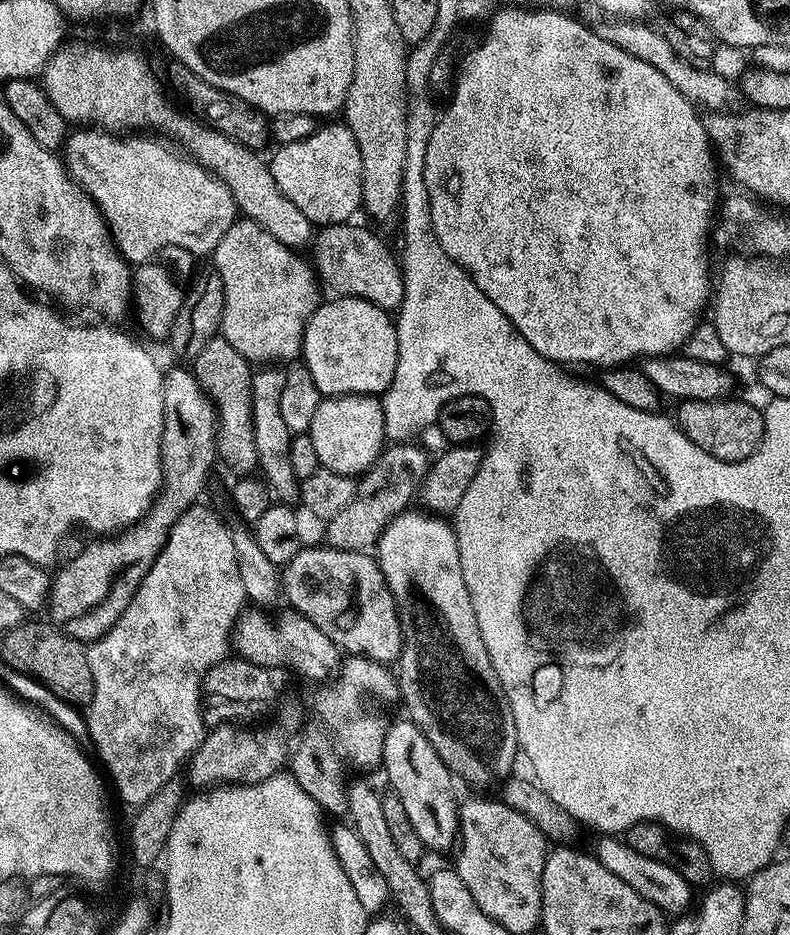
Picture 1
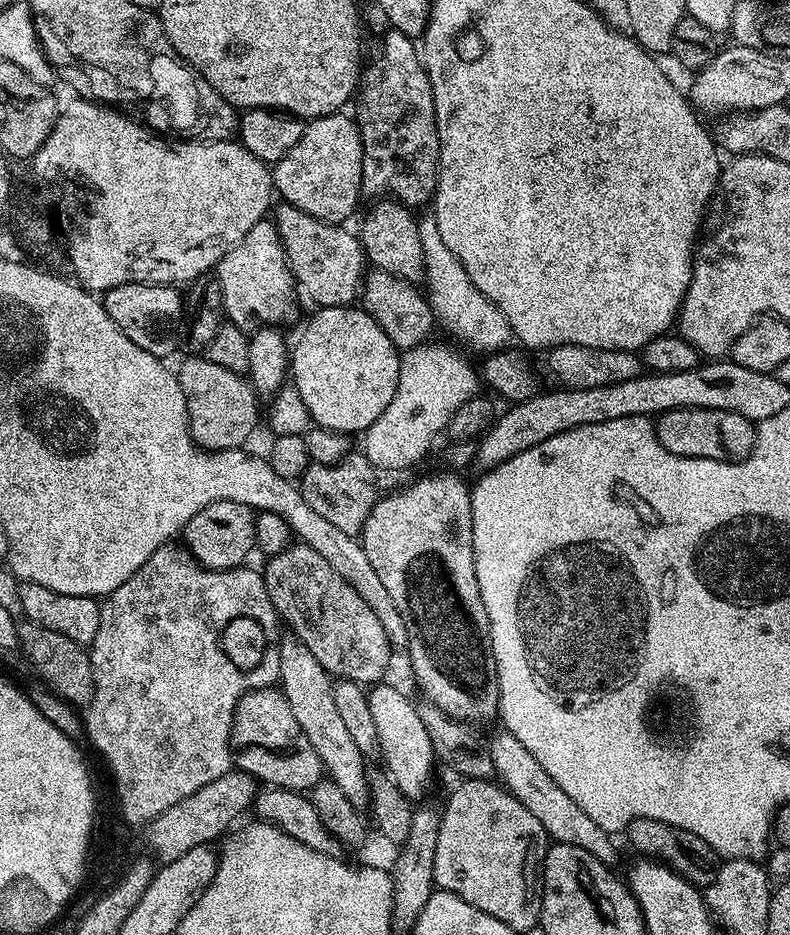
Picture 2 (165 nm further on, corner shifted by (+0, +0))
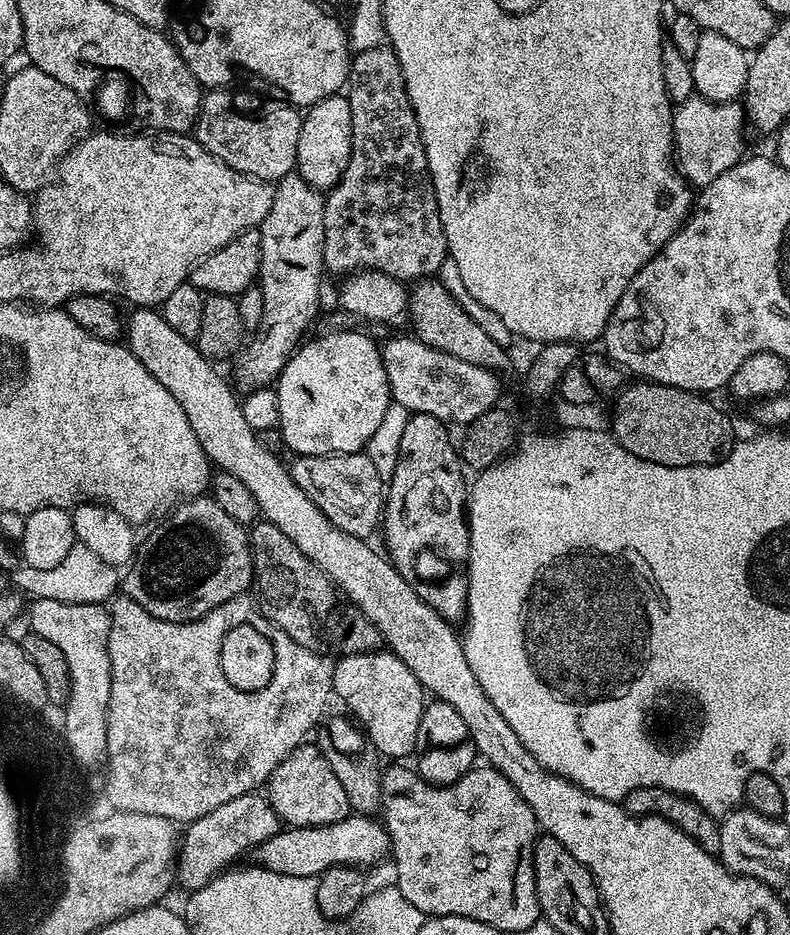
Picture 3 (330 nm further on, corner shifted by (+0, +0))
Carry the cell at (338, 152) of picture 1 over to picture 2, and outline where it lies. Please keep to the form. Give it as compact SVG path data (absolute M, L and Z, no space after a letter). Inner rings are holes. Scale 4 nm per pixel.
M351 115L315 117L305 127L298 146L274 166L274 188L279 199L327 224L343 225L362 197L364 147L360 128Z

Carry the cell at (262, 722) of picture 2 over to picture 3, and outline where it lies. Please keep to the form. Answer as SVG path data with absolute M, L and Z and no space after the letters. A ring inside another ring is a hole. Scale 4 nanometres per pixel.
M305 742L299 748L295 748L273 770L266 785L266 796L271 800L276 815L288 828L330 826L334 822L342 822L350 815L342 782L338 782L334 770L330 770L330 762L326 762L319 747L312 742Z

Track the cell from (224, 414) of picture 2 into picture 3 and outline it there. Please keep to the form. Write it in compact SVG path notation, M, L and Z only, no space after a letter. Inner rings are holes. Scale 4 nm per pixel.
M295 170L275 181L270 214L266 214L264 221L258 225L258 287L264 295L262 306L266 327L256 334L261 336L256 336L253 340L251 337L247 341L246 347L235 361L234 384L241 393L247 394L256 388L275 385L280 379L280 371L305 339L304 331L316 320L316 311L320 308L320 279L326 276L324 198L325 193L321 189L310 186L310 182L303 180Z

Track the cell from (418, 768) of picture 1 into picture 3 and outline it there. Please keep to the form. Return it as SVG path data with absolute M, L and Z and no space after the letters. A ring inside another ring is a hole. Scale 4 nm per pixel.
M387 650L340 656L337 661L332 669L332 691L352 711L351 719L363 728L381 757L408 756L414 752L426 693L418 678L410 674L410 666Z

